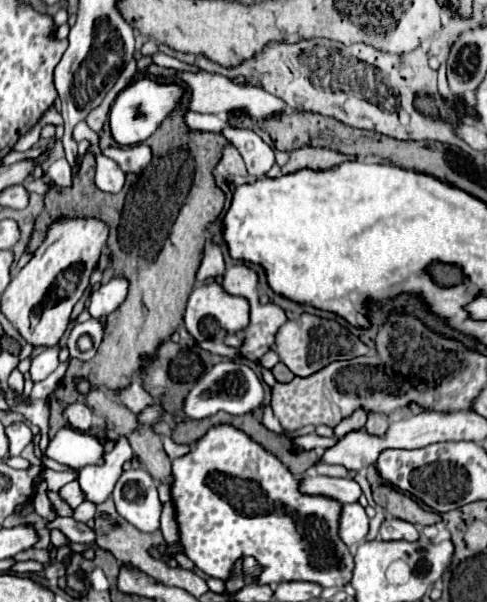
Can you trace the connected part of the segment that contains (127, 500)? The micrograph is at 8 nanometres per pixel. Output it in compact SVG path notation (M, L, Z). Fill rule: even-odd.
M143 467L127 469L121 473L113 491L113 501L117 513L139 531L149 533L159 529L161 503L157 497L155 481Z

